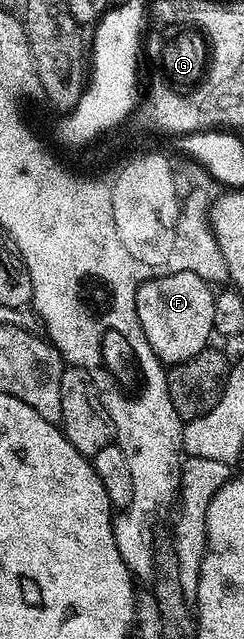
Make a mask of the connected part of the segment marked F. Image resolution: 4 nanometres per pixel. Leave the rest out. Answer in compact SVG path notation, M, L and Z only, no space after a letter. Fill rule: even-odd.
M175 270L175 273L142 281L135 292L138 321L153 352L170 366L195 357L212 339L215 301L214 289L199 273Z

